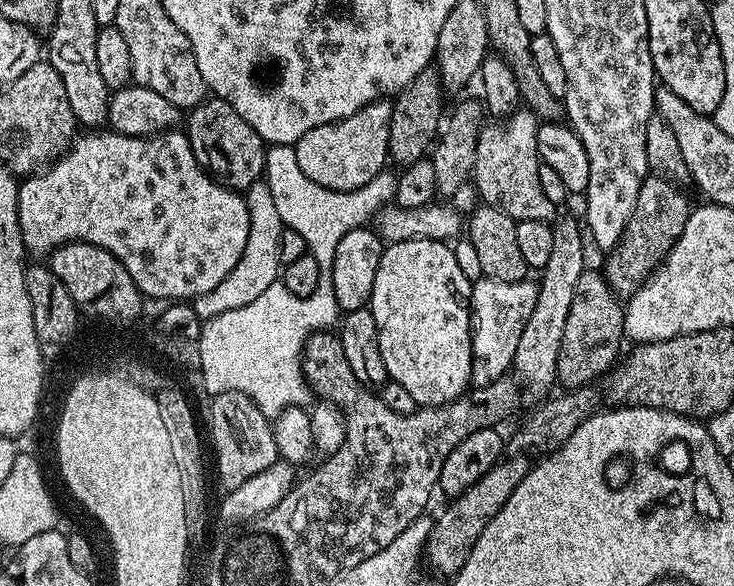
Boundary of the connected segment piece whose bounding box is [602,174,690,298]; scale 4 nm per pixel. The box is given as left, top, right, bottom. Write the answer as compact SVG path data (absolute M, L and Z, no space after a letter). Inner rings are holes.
M645 175L638 190L634 214L620 241L607 253L608 261L602 265L606 282L616 291L617 296L627 298L634 295L648 281L649 276L659 269L678 242L682 230L686 230L690 203L684 190L681 185L673 184L664 176Z

